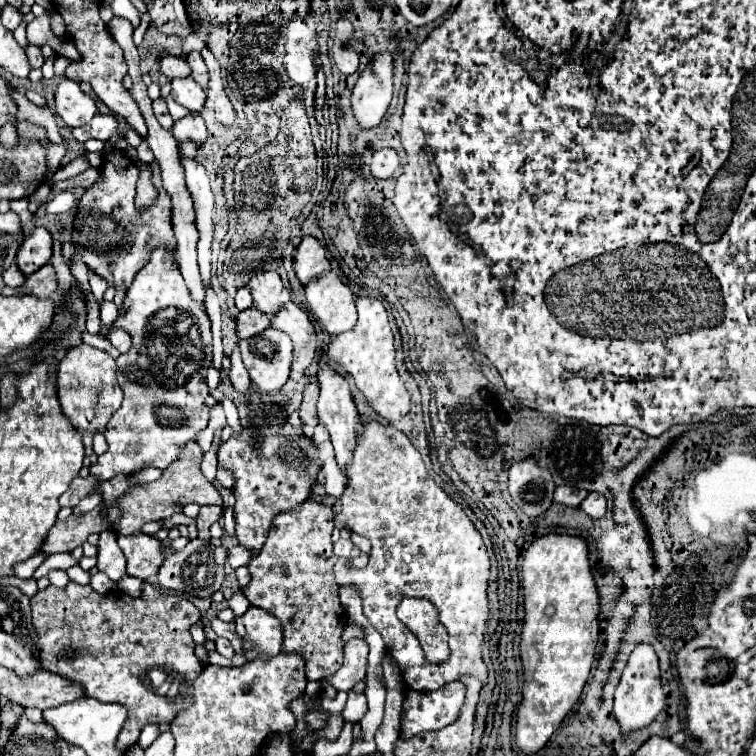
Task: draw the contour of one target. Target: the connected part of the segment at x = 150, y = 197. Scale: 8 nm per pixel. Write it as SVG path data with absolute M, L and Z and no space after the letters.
M137 162L137 164L141 164L141 178L139 178L139 184L137 184L135 202L137 202L139 208L147 208L147 206L151 206L155 202L157 190L151 184L151 168L147 164L143 164L143 162Z

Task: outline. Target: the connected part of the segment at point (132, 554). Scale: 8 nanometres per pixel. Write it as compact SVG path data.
M147 534L119 536L117 542L125 552L129 576L149 580L153 574L157 574L163 562L163 554L161 554L161 542L155 536Z

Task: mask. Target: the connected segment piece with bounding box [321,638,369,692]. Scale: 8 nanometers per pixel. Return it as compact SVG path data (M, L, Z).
M363 638L349 640L345 644L345 662L343 666L329 678L321 680L321 692L325 692L327 686L333 686L335 690L351 692L351 688L361 682L367 674L367 654L369 646Z

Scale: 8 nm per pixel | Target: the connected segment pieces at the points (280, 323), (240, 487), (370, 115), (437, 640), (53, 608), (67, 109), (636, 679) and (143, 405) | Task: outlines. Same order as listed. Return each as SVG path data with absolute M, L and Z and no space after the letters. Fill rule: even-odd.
M287 302L271 320L271 328L285 332L293 342L293 364L295 372L303 372L315 358L317 334L309 320L309 314L295 302Z
M267 410L267 420L269 424L257 428L261 436L259 450L251 446L249 426L241 432L241 436L231 436L219 448L219 464L235 474L235 538L253 556L261 552L275 514L291 510L303 500L307 500L313 486L317 484L319 474L317 462L313 462L317 458L315 444L305 436L297 434L299 428L291 426L273 410Z
M377 54L375 62L367 66L351 96L353 114L363 128L377 128L385 118L393 98L393 58L391 54Z
M403 598L397 606L397 618L417 636L425 652L425 660L441 664L451 656L447 646L447 630L439 624L435 606L425 598Z
M69 582L67 588L47 586L39 590L31 600L31 624L39 636L39 664L41 670L59 674L71 682L83 686L85 696L99 702L117 702L127 708L127 724L119 732L115 746L125 752L139 740L143 726L147 724L171 724L175 712L189 708L193 682L203 670L203 664L195 656L195 642L191 638L191 626L201 620L201 612L195 604L177 594L165 594L149 582L143 582L141 596L133 598L123 592L97 594L91 586Z
M63 80L55 92L55 110L65 120L67 126L85 126L97 114L97 106L91 96L87 96L77 82Z
M639 644L633 654L627 660L627 666L623 670L621 682L615 690L615 704L613 704L613 714L625 734L633 730L641 730L649 726L655 716L663 710L665 706L665 694L661 688L661 672L659 672L659 660L649 644Z
M153 250L149 264L135 276L123 308L119 308L119 318L111 324L123 328L131 334L133 346L127 354L117 358L117 380L125 392L121 408L111 416L105 438L109 450L99 456L97 464L91 466L91 476L97 482L111 480L117 474L135 474L143 468L167 468L183 450L189 440L195 440L195 434L207 428L209 408L205 406L205 396L209 388L205 384L207 368L211 366L211 322L197 302L189 296L185 280L179 272L177 254L167 250Z

